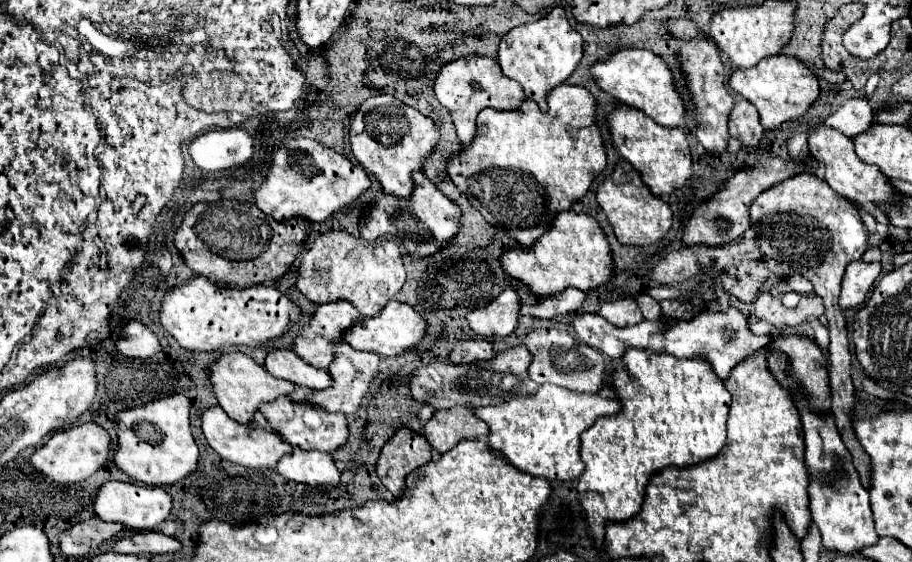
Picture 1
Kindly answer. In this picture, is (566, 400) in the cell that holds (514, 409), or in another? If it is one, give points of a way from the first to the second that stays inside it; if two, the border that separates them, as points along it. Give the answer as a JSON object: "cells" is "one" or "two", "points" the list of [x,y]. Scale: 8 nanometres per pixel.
{"cells":"one","points":[[560,400]]}

